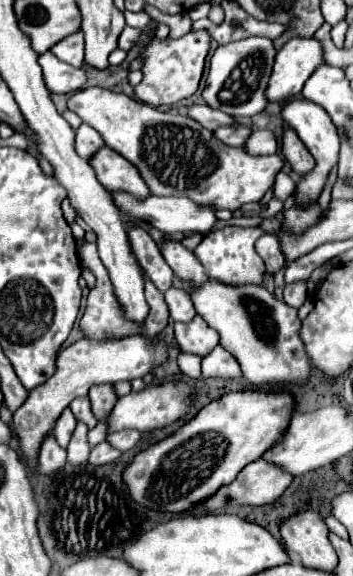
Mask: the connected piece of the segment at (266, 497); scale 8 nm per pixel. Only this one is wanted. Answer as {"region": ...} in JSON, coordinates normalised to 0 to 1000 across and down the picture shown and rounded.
{"region":[[[734,797],[700,807],[671,832],[643,842],[643,859],[654,873],[751,877],[779,870],[824,842],[824,835],[830,828],[813,818]]]}

